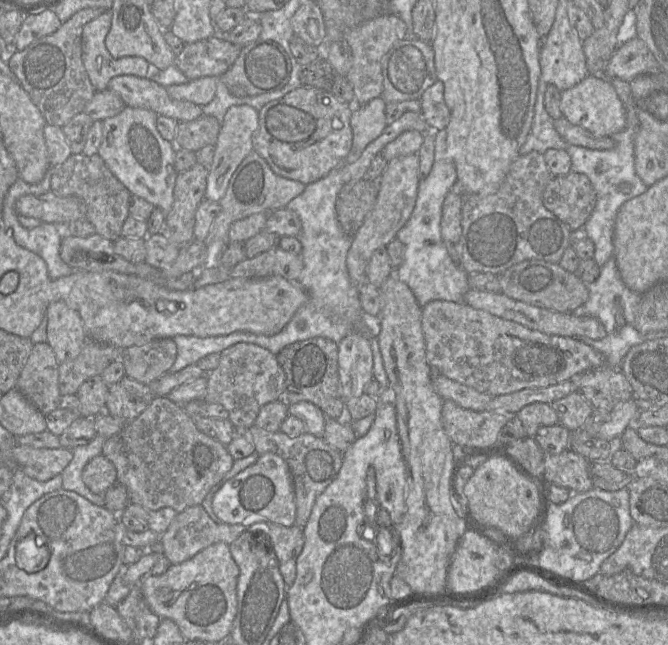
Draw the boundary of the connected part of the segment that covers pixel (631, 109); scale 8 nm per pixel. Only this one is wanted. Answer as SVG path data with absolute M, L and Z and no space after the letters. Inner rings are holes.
M619 78L609 79L626 111L626 126L623 130L611 135L615 146L608 150L594 150L582 146L569 145L567 152L571 157L571 172L585 174L596 192L596 206L589 219L583 226L583 230L594 243L594 261L601 268L614 254L613 233L617 213L620 207L627 201L643 194L647 186L638 177L634 163L634 139L639 127L637 109L629 82ZM622 183L628 183L631 192L622 194L618 187Z

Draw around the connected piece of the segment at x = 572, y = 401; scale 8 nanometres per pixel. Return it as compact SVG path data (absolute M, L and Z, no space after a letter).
M578 391L552 402L550 405L557 413L559 423L570 431L584 428L594 412L593 407Z

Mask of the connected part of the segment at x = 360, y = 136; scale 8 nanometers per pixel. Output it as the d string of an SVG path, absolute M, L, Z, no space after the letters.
M382 96L364 105L354 105L350 120L353 144L342 164L357 161L366 147L382 134L387 126L385 108L386 102Z

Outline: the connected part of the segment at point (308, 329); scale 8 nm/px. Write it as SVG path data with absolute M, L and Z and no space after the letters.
M338 166L325 177L306 185L304 191L285 207L295 212L302 224L298 239L302 245L300 256L303 270L297 284L308 295L307 302L295 312L286 326L270 336L244 331L210 337L175 336L172 339L177 346L177 357L169 373L176 373L209 354L221 353L237 343L253 343L277 355L283 348L296 342L324 337L338 344L348 334L365 330L361 325L365 314L361 308L358 288L352 284L346 266L353 236L345 234L336 219L336 198L343 186L341 166Z

